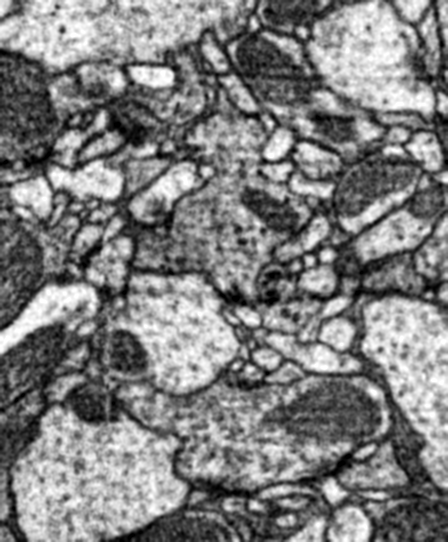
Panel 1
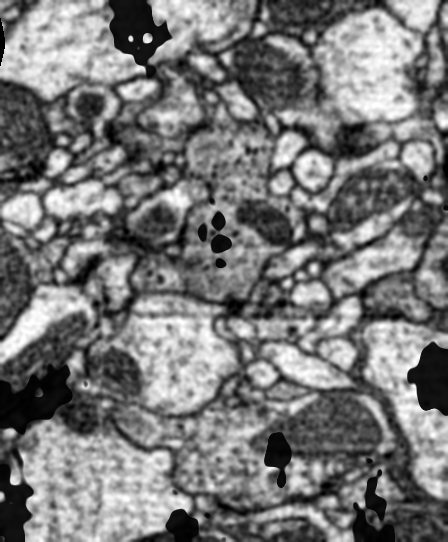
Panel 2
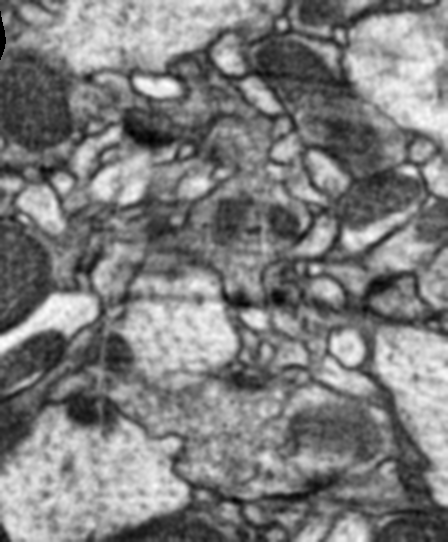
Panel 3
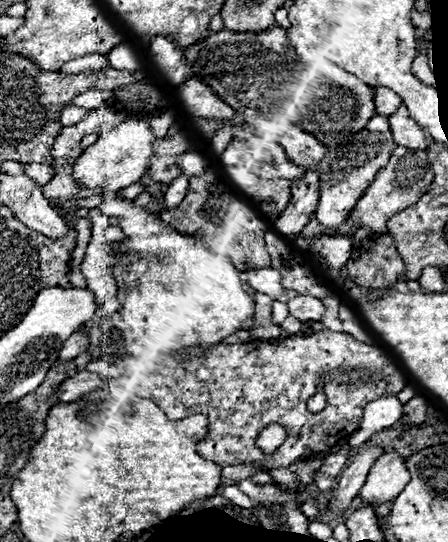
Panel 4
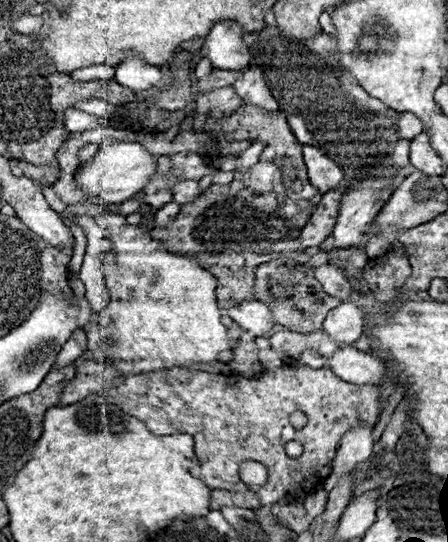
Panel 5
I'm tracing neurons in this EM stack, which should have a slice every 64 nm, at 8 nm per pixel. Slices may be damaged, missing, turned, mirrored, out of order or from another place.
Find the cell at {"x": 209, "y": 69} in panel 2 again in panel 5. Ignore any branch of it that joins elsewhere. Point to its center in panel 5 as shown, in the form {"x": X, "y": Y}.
{"x": 225, "y": 43}

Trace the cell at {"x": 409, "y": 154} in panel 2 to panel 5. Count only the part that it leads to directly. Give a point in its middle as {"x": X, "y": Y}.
{"x": 421, "y": 155}

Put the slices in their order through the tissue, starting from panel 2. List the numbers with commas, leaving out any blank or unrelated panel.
2, 1, 3, 4, 5

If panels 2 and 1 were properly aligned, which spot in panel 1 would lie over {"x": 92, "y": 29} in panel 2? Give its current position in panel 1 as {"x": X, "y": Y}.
{"x": 99, "y": 8}

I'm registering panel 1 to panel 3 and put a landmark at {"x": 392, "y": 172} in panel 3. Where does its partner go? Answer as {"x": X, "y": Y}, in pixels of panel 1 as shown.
{"x": 381, "y": 153}

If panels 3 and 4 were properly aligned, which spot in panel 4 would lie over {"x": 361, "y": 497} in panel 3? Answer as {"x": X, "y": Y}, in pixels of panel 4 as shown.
{"x": 391, "y": 438}

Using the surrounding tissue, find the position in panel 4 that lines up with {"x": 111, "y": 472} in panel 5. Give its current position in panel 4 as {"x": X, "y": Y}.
{"x": 125, "y": 458}

